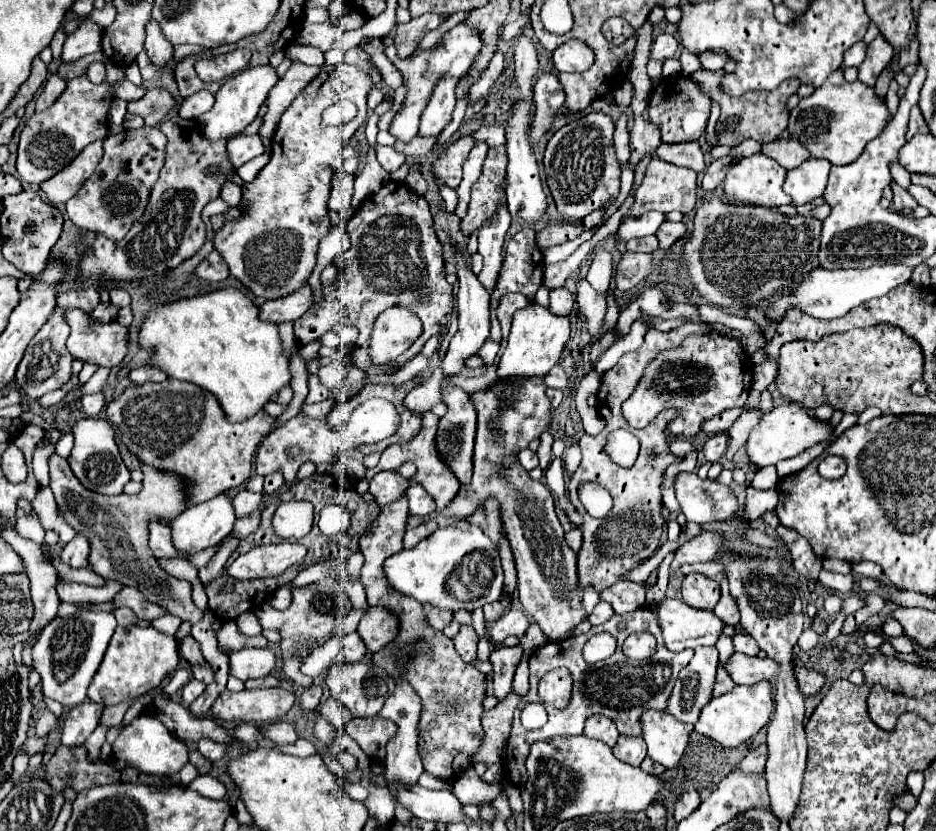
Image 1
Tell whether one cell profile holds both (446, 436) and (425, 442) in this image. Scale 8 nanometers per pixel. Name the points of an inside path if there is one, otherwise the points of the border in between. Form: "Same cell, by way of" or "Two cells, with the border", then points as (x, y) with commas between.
Two cells, with the border (440, 419), (436, 434), (436, 448), (439, 450), (443, 461), (448, 465), (448, 468), (451, 468), (451, 471), (462, 486)

